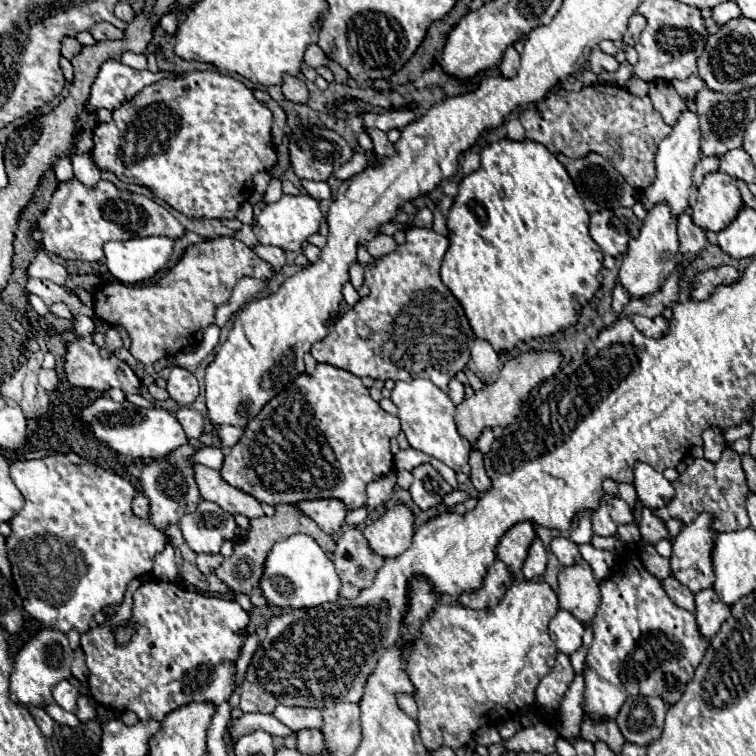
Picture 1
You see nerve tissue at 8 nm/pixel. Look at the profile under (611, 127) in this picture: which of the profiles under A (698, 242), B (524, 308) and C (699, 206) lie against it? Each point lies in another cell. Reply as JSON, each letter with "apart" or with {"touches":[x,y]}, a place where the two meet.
{"A":"apart","B":{"touches":[542,145]},"C":"apart"}

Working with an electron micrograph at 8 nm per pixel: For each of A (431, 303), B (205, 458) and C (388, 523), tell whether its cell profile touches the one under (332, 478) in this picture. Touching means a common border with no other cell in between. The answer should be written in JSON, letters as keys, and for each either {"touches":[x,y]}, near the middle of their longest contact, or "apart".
{"A":{"touches":[341,368]},"B":{"touches":[223,460]},"C":"apart"}

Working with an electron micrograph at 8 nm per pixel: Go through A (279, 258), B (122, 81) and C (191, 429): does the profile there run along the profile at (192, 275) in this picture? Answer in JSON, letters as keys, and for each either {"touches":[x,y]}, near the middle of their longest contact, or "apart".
{"A":{"touches":[264,259]},"B":"apart","C":"apart"}

